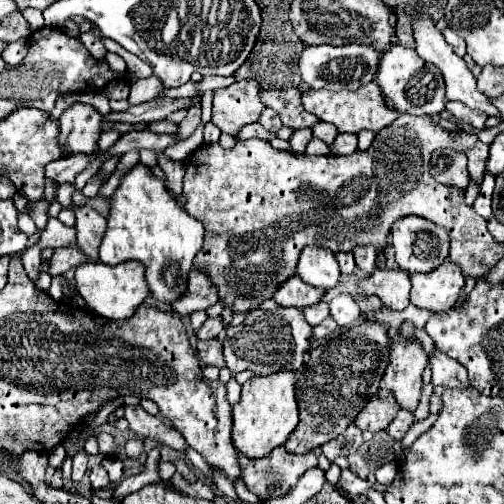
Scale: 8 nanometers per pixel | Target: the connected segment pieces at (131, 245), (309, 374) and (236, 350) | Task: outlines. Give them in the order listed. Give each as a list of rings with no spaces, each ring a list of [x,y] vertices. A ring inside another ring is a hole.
[[[136,163],[120,179],[118,189],[110,197],[108,229],[100,245],[100,261],[106,265],[118,265],[130,259],[144,263],[152,297],[170,305],[186,291],[188,271],[192,269],[194,255],[202,249],[202,241],[202,223],[184,211],[162,179],[158,179],[146,165]]]
[[[360,323],[342,329],[324,345],[310,351],[310,359],[296,379],[296,401],[300,423],[284,443],[290,453],[308,453],[340,435],[362,411],[370,397],[380,389],[390,353],[388,327],[380,323]]]
[[[278,307],[274,311],[254,309],[246,313],[242,325],[228,329],[224,339],[224,361],[226,361],[226,367],[232,371],[232,375],[246,369],[254,371],[256,375],[272,375],[278,371],[298,371],[298,367],[304,361],[304,353],[308,351],[310,339],[312,339],[312,327],[306,323],[300,309],[294,309],[294,307]]]

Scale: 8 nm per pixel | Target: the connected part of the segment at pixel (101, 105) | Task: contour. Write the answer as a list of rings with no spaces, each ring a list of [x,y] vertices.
[[[96,91],[96,93],[80,93],[78,95],[78,101],[96,107],[96,111],[100,111],[102,115],[108,115],[110,113],[110,109],[108,109],[108,97],[102,91]]]

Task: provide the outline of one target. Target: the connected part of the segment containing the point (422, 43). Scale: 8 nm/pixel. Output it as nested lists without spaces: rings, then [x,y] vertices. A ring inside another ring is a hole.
[[[412,13],[412,19],[410,19],[410,25],[412,25],[412,35],[414,35],[414,41],[416,41],[416,53],[424,59],[424,61],[430,61],[434,63],[442,77],[444,77],[444,83],[446,83],[446,99],[448,101],[462,101],[464,105],[468,105],[470,109],[478,109],[478,111],[484,111],[488,117],[498,115],[498,109],[494,109],[494,105],[490,105],[488,97],[482,95],[478,89],[476,89],[476,77],[472,75],[472,71],[468,69],[466,61],[462,57],[458,57],[452,47],[444,41],[442,33],[436,29],[432,17],[428,13]]]

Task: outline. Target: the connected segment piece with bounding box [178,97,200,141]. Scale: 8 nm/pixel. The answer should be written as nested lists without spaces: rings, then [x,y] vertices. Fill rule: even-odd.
[[[194,97],[194,99],[192,99],[192,107],[190,107],[186,119],[180,123],[178,139],[180,139],[180,141],[186,139],[186,137],[198,127],[198,123],[200,123],[200,97]]]

